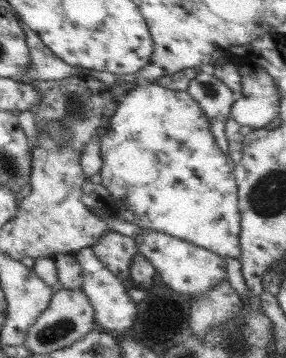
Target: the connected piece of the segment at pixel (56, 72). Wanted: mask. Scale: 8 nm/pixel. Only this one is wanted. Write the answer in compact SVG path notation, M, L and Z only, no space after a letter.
M23 23L22 25L29 47L31 63L29 63L29 69L27 69L25 77L22 77L22 79L17 78L16 80L28 84L32 80L58 81L65 77L82 77L89 75L91 70L84 69L83 67L76 67L75 65L68 65L65 61L56 57L56 54L52 53L52 50L44 45L44 42L38 38L36 33L33 33Z

